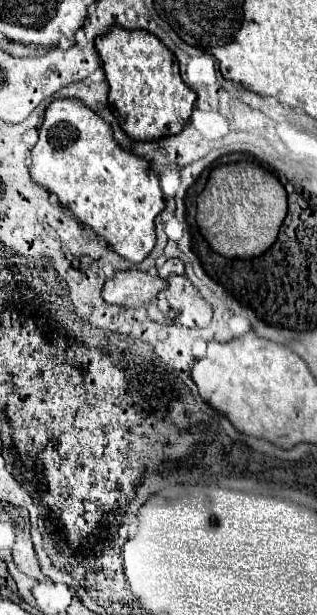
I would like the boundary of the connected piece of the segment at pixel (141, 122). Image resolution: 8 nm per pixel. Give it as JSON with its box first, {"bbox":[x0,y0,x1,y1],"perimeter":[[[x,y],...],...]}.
{"bbox":[95,24,197,140],"perimeter":[[[113,24],[107,34],[101,34],[95,38],[95,48],[103,60],[103,70],[107,76],[107,82],[111,86],[109,90],[109,104],[119,118],[121,128],[135,140],[159,140],[163,136],[171,136],[181,132],[183,124],[193,112],[193,104],[197,100],[197,94],[181,80],[179,76],[179,62],[175,54],[151,32],[147,30],[127,30],[119,24]]]}

